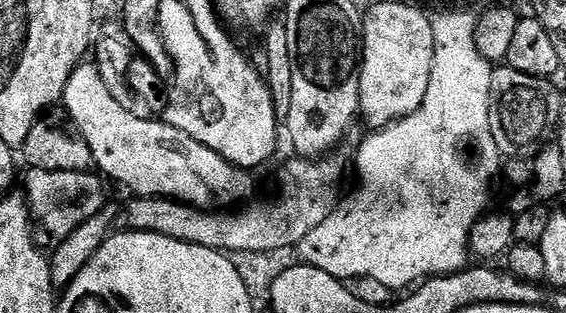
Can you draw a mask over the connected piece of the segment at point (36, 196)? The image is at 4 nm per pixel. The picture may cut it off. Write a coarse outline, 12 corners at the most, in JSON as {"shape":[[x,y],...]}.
{"shape":[[28,169],[29,213],[54,240],[108,205],[87,170]]}

